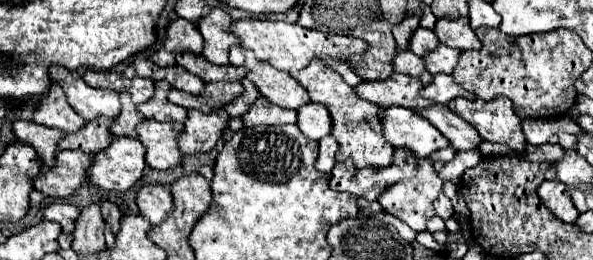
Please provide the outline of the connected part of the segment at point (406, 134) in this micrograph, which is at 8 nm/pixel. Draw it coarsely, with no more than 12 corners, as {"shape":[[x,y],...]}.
{"shape":[[405,107],[381,109],[389,145],[417,157],[449,145],[427,119]]}

